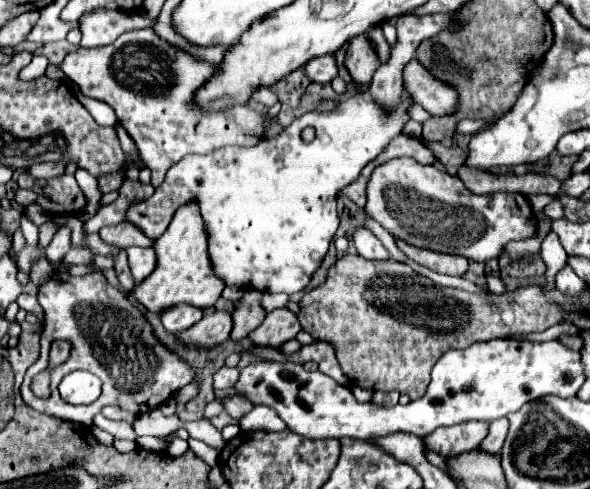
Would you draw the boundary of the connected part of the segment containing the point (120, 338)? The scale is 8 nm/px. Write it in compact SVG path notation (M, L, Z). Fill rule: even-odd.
M91 272L79 278L71 274L53 276L39 286L37 298L45 310L41 356L27 370L25 380L21 384L21 396L33 410L91 426L93 416L99 414L103 406L113 404L131 414L145 414L155 410L161 402L171 398L177 390L181 390L193 380L193 370L175 354L167 352L167 348L161 346L161 342L153 336L153 328L143 318L137 304L133 304L125 296L125 292L113 288L101 272ZM59 338L69 340L73 344L73 350L67 362L59 364L57 368L49 368L49 346L53 340ZM45 370L49 370L51 376L51 396L47 400L37 398L31 390L33 378ZM75 370L87 370L91 374L97 374L97 378L101 378L103 382L103 392L99 400L89 406L71 406L65 402L61 404L57 386L65 374Z

